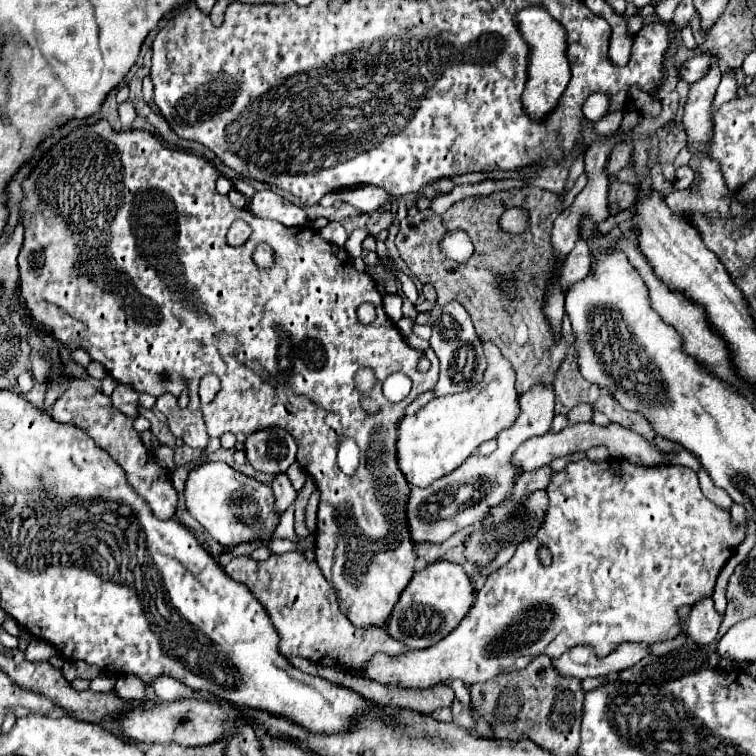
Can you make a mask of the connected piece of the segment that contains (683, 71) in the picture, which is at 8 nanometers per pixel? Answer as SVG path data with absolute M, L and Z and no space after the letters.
M704 52L704 54L700 54L700 56L694 56L694 58L686 60L686 62L678 68L678 80L684 80L684 82L688 82L688 84L700 80L700 78L706 74L706 70L708 70L710 58L712 58L712 54L710 54L710 52Z

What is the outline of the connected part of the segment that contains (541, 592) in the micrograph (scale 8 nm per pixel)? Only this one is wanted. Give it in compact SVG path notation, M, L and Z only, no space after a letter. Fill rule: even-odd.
M578 458L568 462L568 466L562 472L554 472L552 480L546 488L548 498L550 498L550 506L544 518L544 526L538 530L538 534L526 542L522 542L514 556L500 566L498 570L494 570L488 578L486 584L482 586L482 590L478 592L478 600L472 606L472 610L468 612L468 616L464 618L464 622L460 622L460 626L448 634L448 638L444 638L442 642L436 642L436 646L430 646L428 650L404 650L398 656L388 656L388 654L374 654L370 658L370 662L366 662L360 668L348 668L350 674L366 678L366 680L376 680L384 686L396 684L402 688L430 688L448 680L462 680L464 684L476 684L476 682L486 682L492 680L494 676L514 670L514 668L524 668L532 658L546 654L550 658L564 654L566 650L570 650L572 646L586 642L590 644L596 654L608 656L612 654L620 644L624 642L666 642L666 640L674 640L680 634L680 626L678 626L678 610L682 606L696 606L700 600L710 598L714 592L714 584L716 578L720 574L720 570L726 566L726 562L732 558L732 554L736 552L736 548L744 542L746 538L746 528L748 524L734 524L730 510L724 510L720 506L716 506L714 502L710 502L698 484L698 476L694 470L686 468L686 466L660 466L660 468L646 468L646 466L632 466L630 462L622 462L620 458L608 458L604 462L590 462L588 458ZM540 546L548 546L552 552L552 564L550 566L542 566L542 562L538 560L538 548Z

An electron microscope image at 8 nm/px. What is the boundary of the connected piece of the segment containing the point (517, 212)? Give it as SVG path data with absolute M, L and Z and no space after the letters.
M514 208L514 210L506 210L502 220L500 220L502 228L510 234L522 234L528 228L528 216L524 210Z

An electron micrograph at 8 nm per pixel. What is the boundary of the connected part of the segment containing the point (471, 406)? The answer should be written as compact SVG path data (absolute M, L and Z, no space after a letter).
M482 342L488 368L484 380L474 384L472 390L464 390L452 396L430 400L414 416L400 420L396 438L396 456L400 472L412 486L430 486L436 478L442 478L456 470L476 448L496 438L504 428L512 426L518 416L518 394L514 388L514 370L492 342Z

